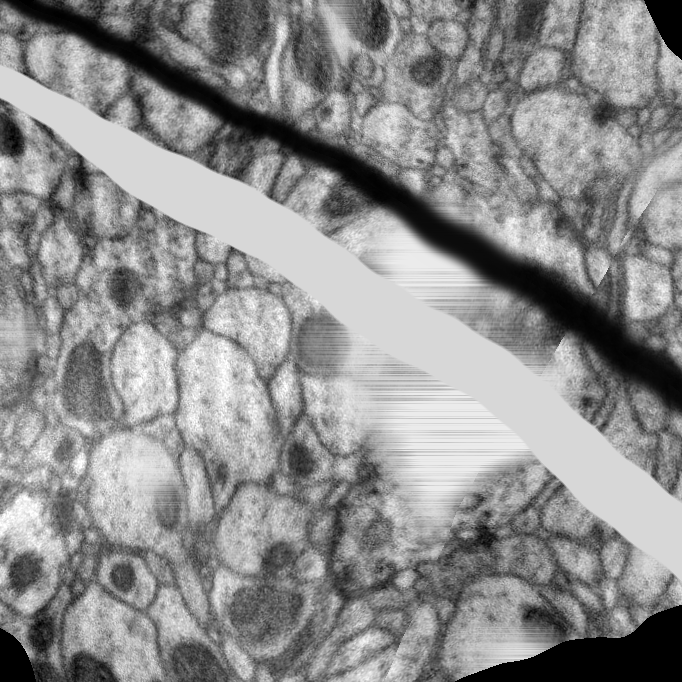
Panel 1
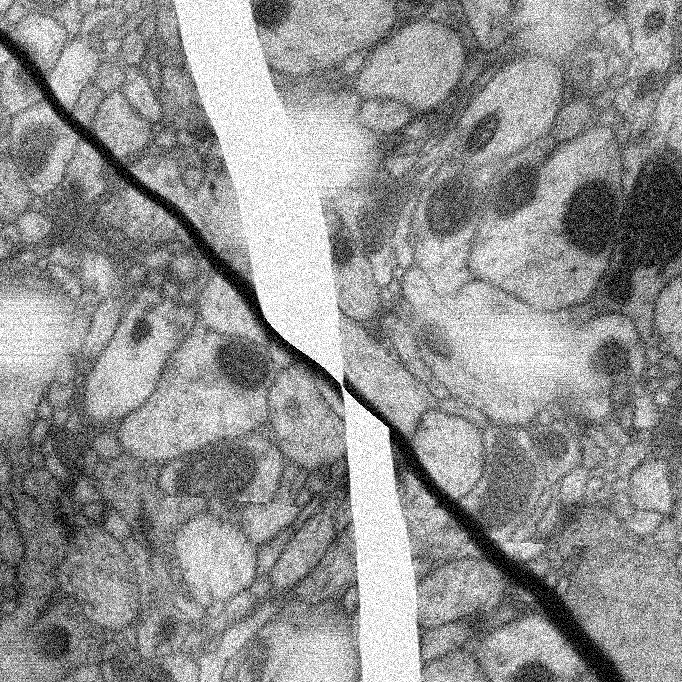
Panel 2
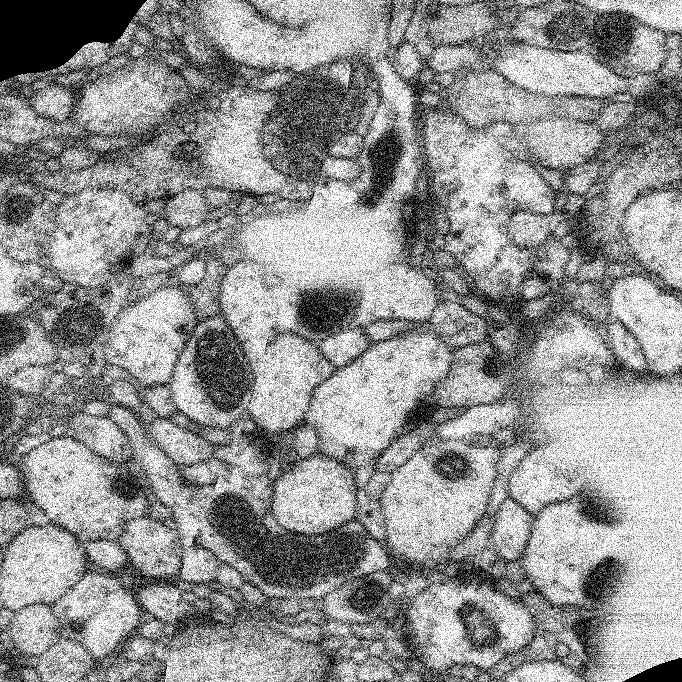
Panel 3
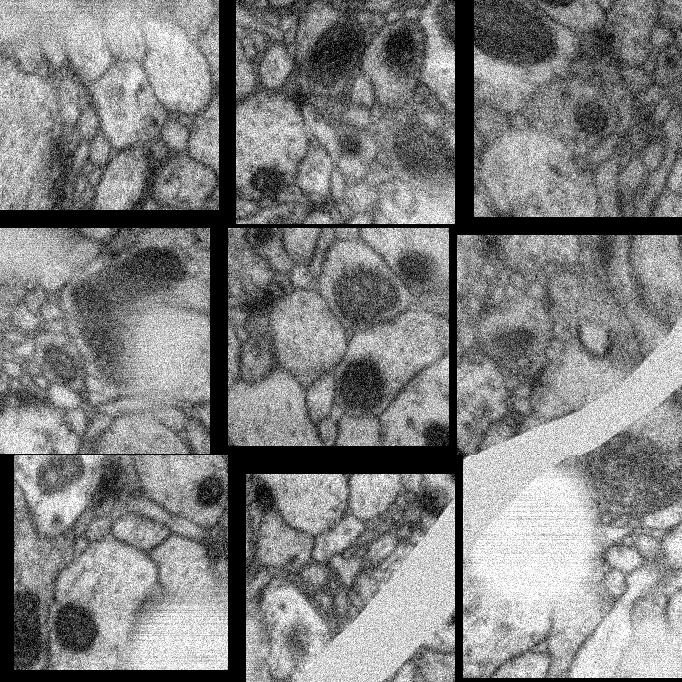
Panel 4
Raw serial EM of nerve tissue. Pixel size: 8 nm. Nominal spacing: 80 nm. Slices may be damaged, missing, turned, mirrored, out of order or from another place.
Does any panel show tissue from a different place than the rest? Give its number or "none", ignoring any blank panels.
none

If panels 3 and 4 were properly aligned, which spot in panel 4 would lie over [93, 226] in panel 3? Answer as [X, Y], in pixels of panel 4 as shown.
[550, 191]

